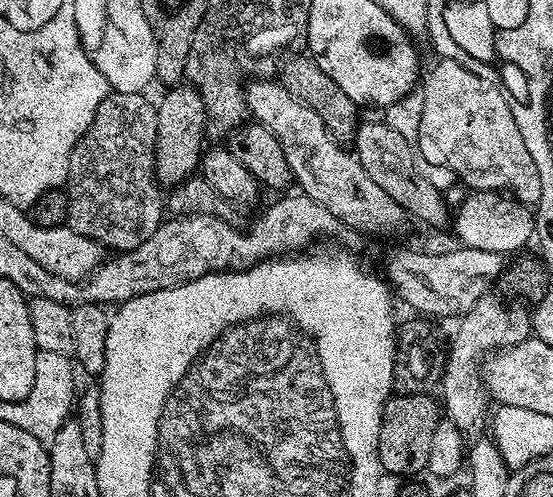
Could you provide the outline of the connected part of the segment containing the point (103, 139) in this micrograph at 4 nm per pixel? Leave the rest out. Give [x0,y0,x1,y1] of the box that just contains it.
[65,92,165,253]

